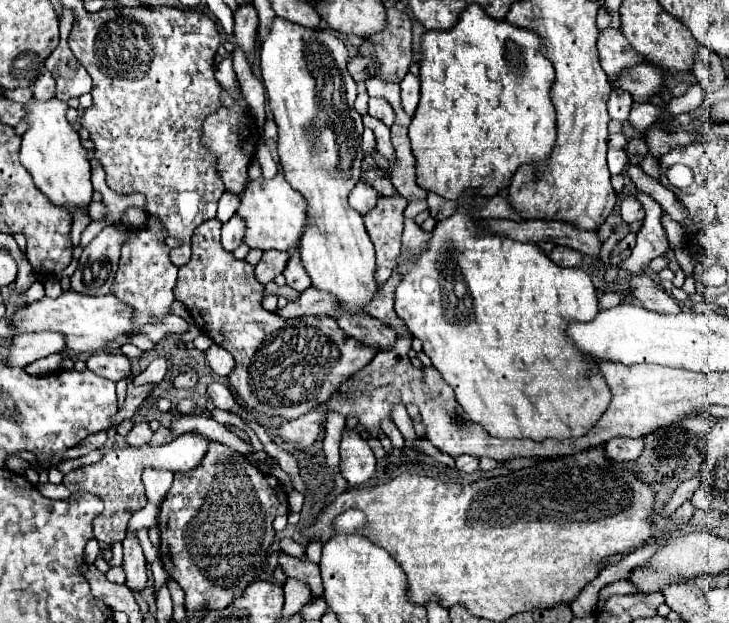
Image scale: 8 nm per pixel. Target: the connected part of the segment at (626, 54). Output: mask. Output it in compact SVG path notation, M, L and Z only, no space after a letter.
M613 27L603 29L599 33L597 47L601 57L601 67L609 77L621 75L621 71L643 63L643 57L637 51L633 51L621 29L613 29Z

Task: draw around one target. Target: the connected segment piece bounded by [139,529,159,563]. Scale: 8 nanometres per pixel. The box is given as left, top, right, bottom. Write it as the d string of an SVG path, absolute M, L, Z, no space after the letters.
M139 529L139 541L141 541L143 553L145 553L145 557L147 557L147 563L155 563L155 561L159 559L159 551L157 551L157 547L149 541L147 529Z

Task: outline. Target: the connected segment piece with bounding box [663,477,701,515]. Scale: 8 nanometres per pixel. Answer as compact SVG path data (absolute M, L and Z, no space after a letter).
M693 477L693 479L683 481L683 483L675 489L675 493L673 493L673 497L667 501L667 505L663 507L663 515L673 513L677 507L681 507L685 501L689 501L689 499L691 499L691 495L693 495L699 487L701 487L699 477Z

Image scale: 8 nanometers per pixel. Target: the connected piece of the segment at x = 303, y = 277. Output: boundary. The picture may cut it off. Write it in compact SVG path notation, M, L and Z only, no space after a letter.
M293 247L293 249L289 249L289 253L291 253L291 259L289 259L283 275L285 275L285 279L287 279L287 285L301 293L301 291L305 291L305 289L311 287L311 281L309 281L309 275L305 273L305 269L303 269L303 265L301 265L299 251Z

